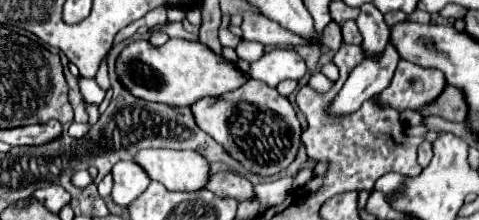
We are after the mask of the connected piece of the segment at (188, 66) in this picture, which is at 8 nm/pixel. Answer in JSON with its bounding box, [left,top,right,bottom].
[116,39,248,107]

